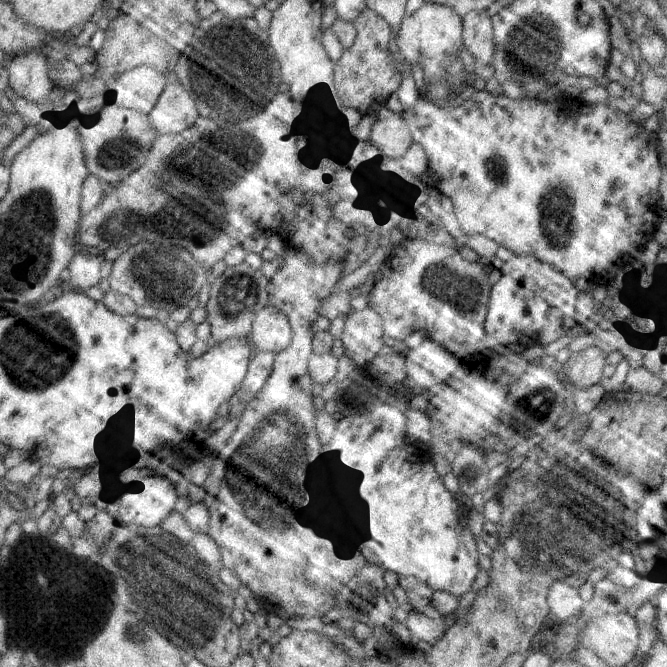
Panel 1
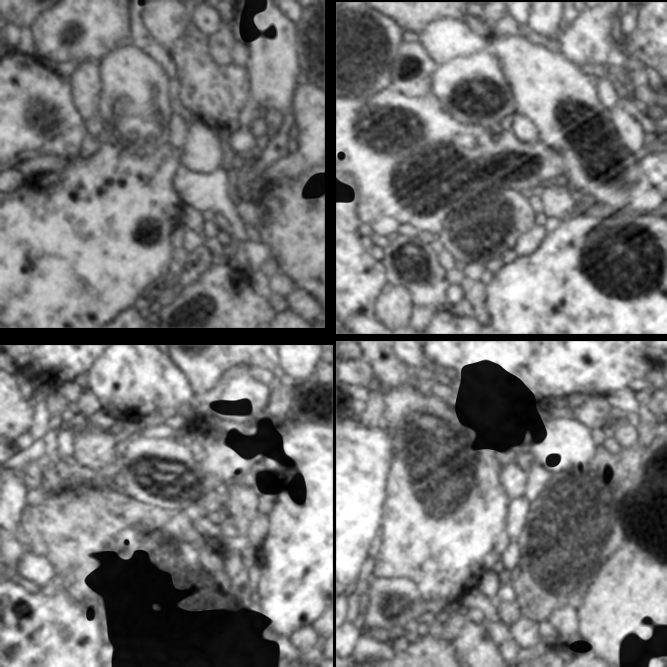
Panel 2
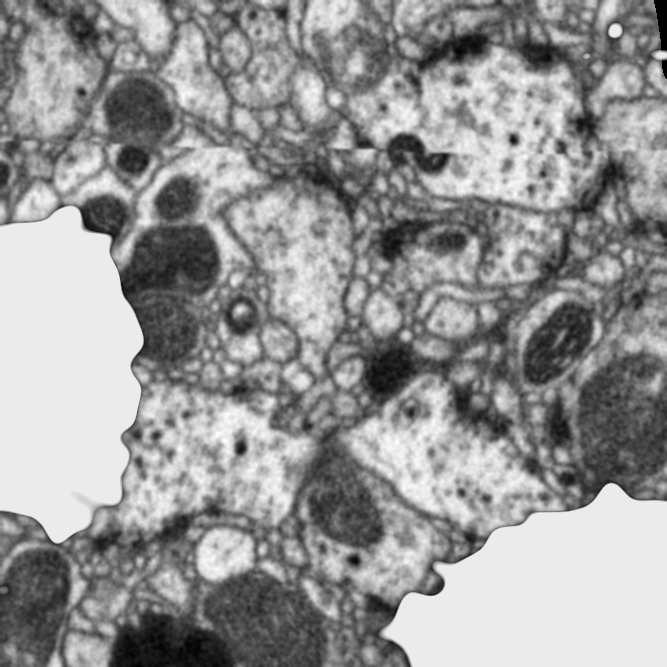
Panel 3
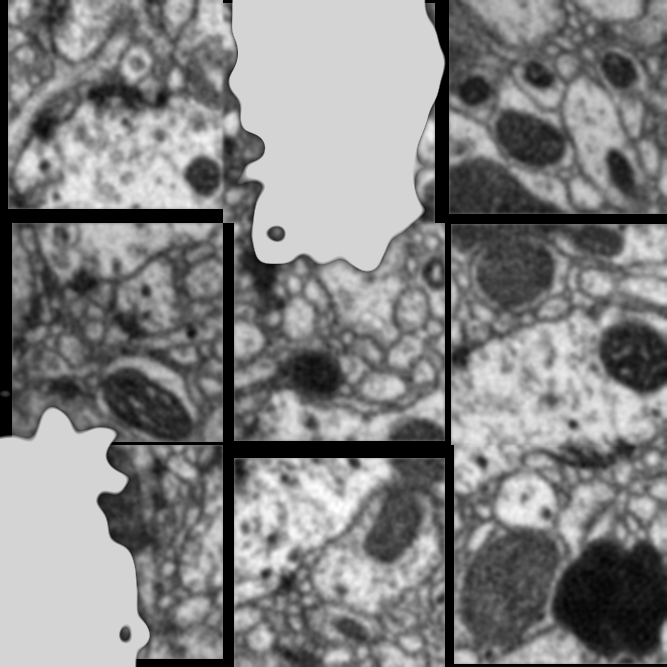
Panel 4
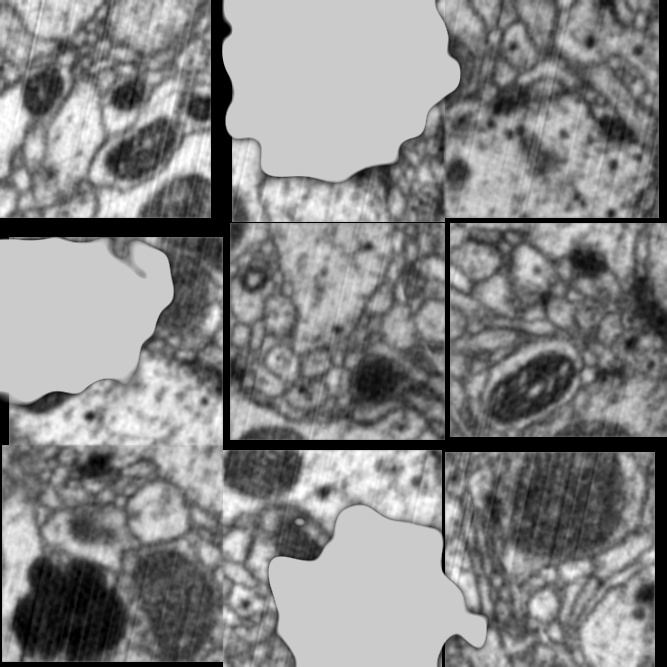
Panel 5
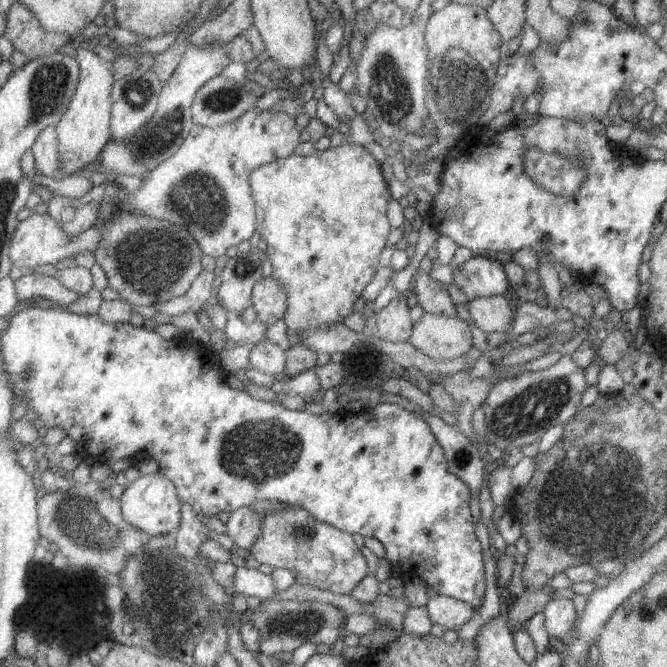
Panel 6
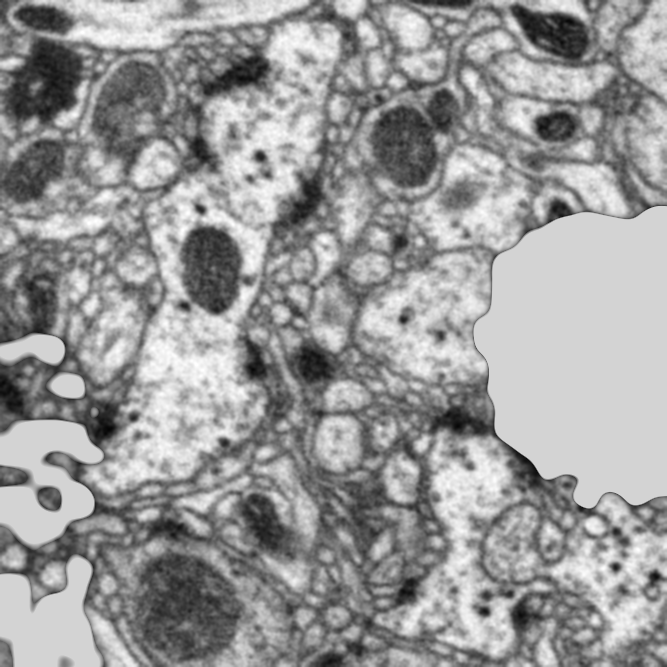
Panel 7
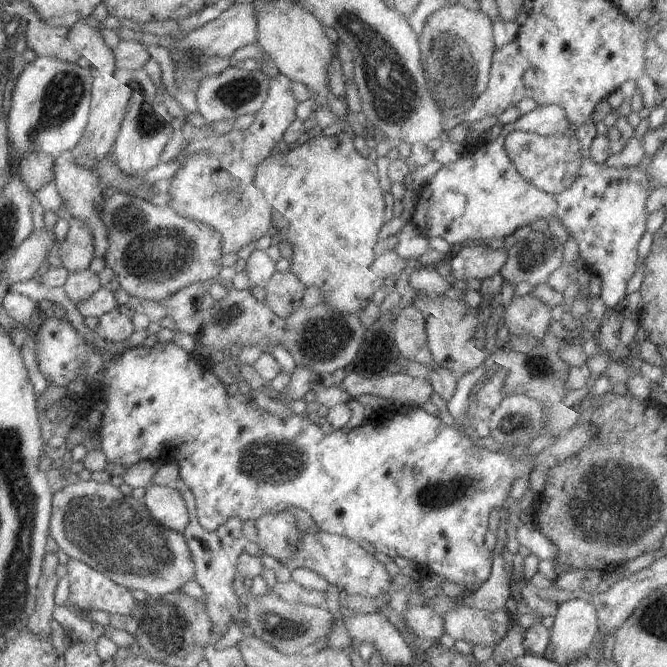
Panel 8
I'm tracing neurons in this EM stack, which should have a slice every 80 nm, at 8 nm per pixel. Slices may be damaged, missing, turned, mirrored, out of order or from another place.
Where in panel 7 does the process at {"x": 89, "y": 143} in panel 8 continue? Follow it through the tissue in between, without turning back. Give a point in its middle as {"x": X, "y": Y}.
{"x": 521, "y": 76}

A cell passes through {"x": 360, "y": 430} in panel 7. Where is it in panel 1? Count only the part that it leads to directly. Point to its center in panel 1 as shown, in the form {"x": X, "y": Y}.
{"x": 428, "y": 363}

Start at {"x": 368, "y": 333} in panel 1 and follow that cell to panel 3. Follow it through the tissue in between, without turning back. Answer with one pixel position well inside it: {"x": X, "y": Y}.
{"x": 382, "y": 316}

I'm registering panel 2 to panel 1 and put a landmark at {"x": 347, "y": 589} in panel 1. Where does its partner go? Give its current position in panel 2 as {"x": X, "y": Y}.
{"x": 400, "y": 588}

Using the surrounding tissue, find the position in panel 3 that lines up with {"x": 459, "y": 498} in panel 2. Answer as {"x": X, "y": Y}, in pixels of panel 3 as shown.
{"x": 340, "y": 534}

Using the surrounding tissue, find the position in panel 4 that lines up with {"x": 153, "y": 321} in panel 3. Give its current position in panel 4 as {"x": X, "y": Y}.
{"x": 517, "y": 263}

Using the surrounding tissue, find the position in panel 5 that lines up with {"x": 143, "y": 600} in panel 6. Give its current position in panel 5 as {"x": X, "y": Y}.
{"x": 150, "y": 608}

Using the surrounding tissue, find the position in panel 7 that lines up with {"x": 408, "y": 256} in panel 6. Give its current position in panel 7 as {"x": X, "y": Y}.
{"x": 415, "y": 403}

